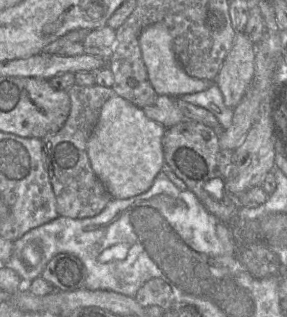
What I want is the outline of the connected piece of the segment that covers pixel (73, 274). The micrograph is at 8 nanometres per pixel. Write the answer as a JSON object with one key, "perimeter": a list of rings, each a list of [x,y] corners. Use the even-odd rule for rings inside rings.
{"perimeter":[[[59,253],[46,264],[40,277],[50,282],[55,290],[74,291],[85,287],[86,269],[81,260],[75,255]]]}

